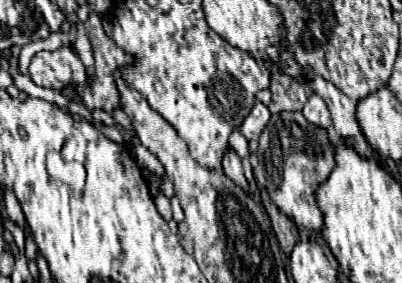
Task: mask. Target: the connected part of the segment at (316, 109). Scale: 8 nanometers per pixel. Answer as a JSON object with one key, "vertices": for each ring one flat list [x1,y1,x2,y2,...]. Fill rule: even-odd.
{"vertices":[[312,93,312,95,308,97,308,103,304,105,302,113,304,113,304,117,306,117,310,123,314,123,316,127,328,129,328,127,332,125,332,121,330,121,330,111,328,111,326,103,322,101,322,97,318,97,316,93]]}

